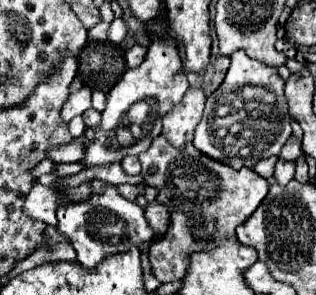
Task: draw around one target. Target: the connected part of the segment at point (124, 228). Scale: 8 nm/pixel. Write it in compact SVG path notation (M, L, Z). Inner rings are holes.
M113 186L103 190L99 198L91 194L89 200L85 202L59 208L57 220L59 220L57 228L71 240L71 246L75 248L79 262L85 268L95 268L101 264L103 258L129 252L133 246L141 252L147 252L155 236L151 226L145 220L145 210L139 208L135 202L125 200Z

